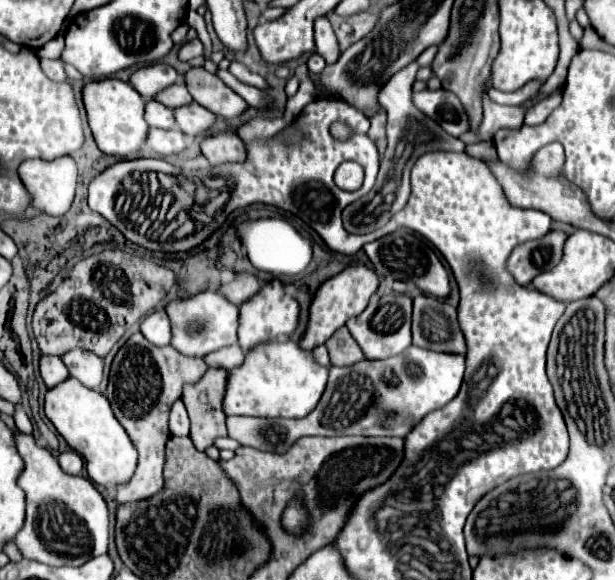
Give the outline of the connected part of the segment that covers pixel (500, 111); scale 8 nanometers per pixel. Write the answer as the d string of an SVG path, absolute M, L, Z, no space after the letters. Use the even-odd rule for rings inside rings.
M483 96L483 122L479 132L467 132L467 142L487 142L499 128L519 128L525 110L521 106L501 106Z

